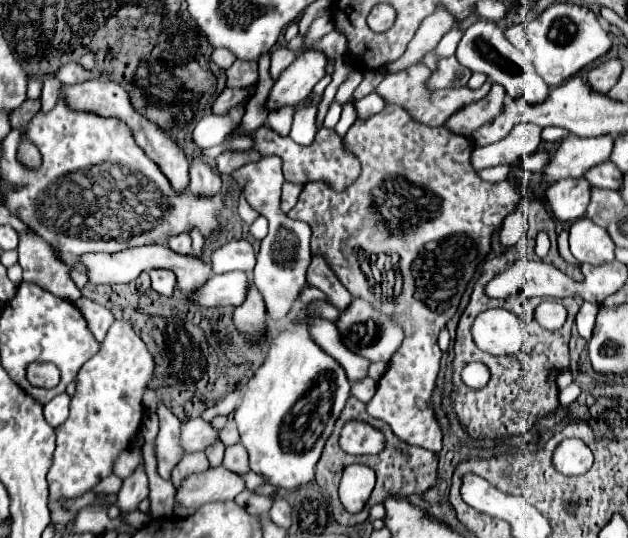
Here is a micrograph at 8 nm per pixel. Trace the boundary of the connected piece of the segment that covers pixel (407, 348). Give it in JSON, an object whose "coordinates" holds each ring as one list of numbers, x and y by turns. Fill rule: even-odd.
{"coordinates":[[385,105,385,109,369,117,369,121,357,119,345,135,345,147,361,161,361,175,355,183,341,193,335,193,323,183,305,183,297,205,289,211,289,217,309,223,313,231,311,253,321,253,327,259,353,297,363,297,383,313,393,313,403,323,405,341,391,357,385,375,379,379,377,391,367,403,367,413,385,421,407,445,439,453,443,449,443,429,431,407,431,395,441,365,437,337,455,315,477,265,491,251,493,233,501,227,503,217,517,209,517,201,523,201,525,189,521,189,521,183,525,183,527,171,517,167,517,175,513,179,499,183,483,181,471,165,475,147,467,137,457,135,447,127,421,125,399,105],[369,277,401,277,403,285,395,295,395,287,383,287,383,283]]}

